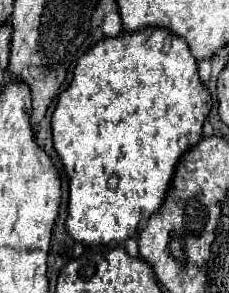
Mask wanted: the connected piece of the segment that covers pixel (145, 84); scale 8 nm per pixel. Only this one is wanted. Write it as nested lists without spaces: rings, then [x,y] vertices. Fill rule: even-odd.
[[[148,27],[116,37],[100,39],[84,53],[74,69],[72,83],[60,93],[52,115],[54,149],[62,159],[70,179],[70,203],[66,229],[80,243],[110,245],[122,243],[134,233],[142,219],[150,219],[170,187],[180,155],[184,155],[198,139],[202,125],[212,109],[208,87],[198,77],[198,63],[188,43],[162,27]]]

